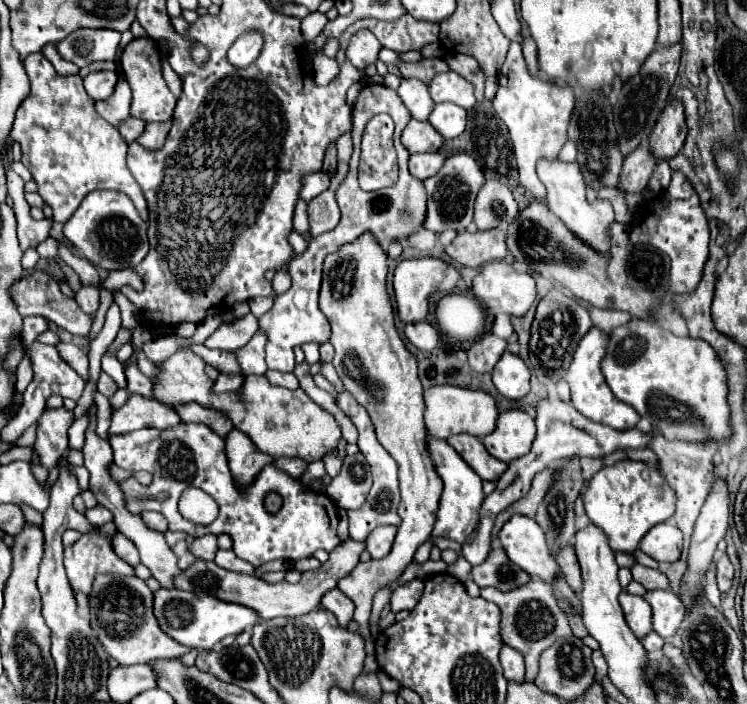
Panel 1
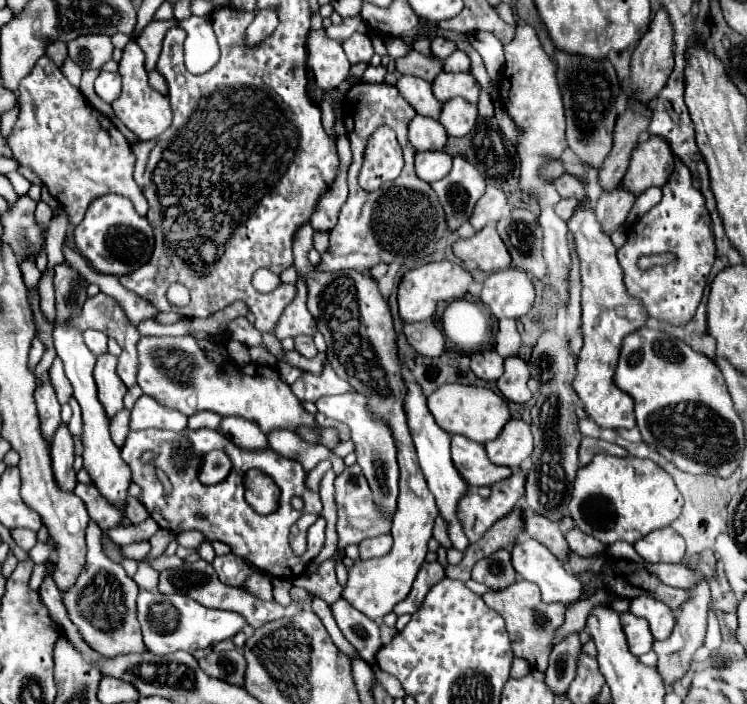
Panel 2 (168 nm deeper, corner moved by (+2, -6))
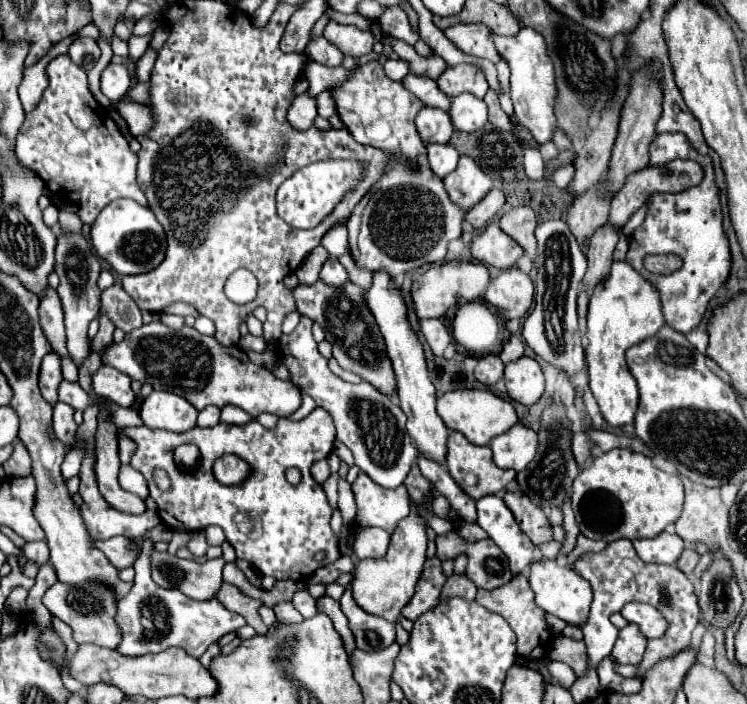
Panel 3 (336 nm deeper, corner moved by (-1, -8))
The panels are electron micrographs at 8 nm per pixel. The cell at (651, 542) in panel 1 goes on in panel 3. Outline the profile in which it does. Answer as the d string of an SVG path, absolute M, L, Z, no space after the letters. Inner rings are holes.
M661 532L653 538L641 538L633 540L633 546L641 560L645 562L659 562L659 564L675 564L681 556L685 544L677 534Z

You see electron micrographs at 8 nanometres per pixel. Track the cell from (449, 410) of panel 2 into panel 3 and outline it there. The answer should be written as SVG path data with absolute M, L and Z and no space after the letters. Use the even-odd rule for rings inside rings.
M453 390L437 398L437 414L443 418L449 430L461 432L471 444L487 446L493 436L507 432L517 424L517 414L511 402L495 396L489 390Z

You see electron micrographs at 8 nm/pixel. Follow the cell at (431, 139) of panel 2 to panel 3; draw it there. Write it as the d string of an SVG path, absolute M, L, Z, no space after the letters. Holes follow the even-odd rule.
M423 106L415 118L415 126L425 144L429 144L429 142L445 144L445 142L449 142L449 138L453 134L451 116L449 116L449 112L441 110L441 108Z

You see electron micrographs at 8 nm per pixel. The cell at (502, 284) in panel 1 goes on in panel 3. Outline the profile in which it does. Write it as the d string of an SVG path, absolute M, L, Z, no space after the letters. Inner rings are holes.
M519 268L505 270L495 280L491 280L485 302L497 308L497 312L505 318L523 318L533 304L533 282Z

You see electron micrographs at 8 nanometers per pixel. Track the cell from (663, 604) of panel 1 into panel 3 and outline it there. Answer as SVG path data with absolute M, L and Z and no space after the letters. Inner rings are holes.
M629 602L621 608L621 616L631 624L635 622L645 638L659 638L665 634L665 618L649 604Z

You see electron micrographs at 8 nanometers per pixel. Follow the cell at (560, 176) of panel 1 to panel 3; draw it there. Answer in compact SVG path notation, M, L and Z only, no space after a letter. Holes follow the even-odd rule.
M613 262L611 274L593 290L589 300L589 314L587 314L587 338L589 346L587 366L589 366L589 386L591 392L601 408L603 418L611 426L625 426L633 422L637 412L639 392L637 382L631 376L625 350L655 336L661 326L665 324L659 292L655 290L649 280L645 280L639 272L635 272L627 262Z

